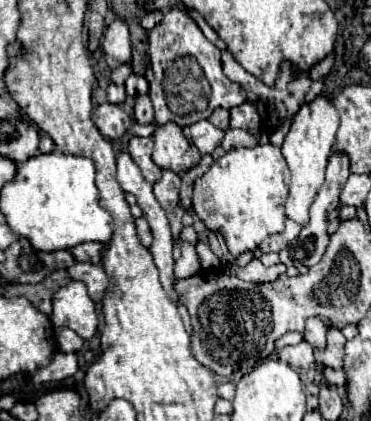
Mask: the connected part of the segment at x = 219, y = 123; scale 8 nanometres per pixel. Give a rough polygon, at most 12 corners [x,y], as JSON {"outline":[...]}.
{"outline":[[215,109],[209,121],[219,127],[229,127],[229,111]]}

